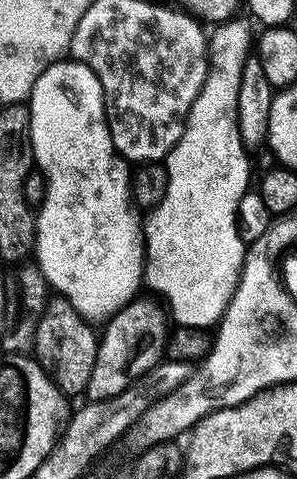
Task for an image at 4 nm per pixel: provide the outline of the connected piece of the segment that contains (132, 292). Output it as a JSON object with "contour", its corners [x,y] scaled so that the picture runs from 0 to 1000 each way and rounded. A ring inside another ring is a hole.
{"contour":[[[195,127],[168,136],[118,169],[111,190],[91,209],[98,225],[98,284],[111,305],[111,330],[121,347],[155,374],[155,390],[145,413],[135,418],[138,441],[121,443],[125,453],[125,514],[118,518],[118,549],[145,570],[145,578],[165,591],[168,601],[195,618],[215,620],[232,635],[253,643],[279,664],[303,670],[364,670],[391,649],[411,649],[424,637],[465,622],[481,599],[481,576],[488,572],[488,486],[481,480],[478,451],[461,451],[461,441],[448,434],[448,407],[434,401],[434,355],[438,342],[414,326],[394,319],[380,288],[367,276],[370,242],[360,238],[360,209],[354,188],[320,157],[313,146],[290,132],[256,127]]]}

